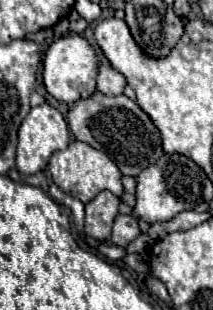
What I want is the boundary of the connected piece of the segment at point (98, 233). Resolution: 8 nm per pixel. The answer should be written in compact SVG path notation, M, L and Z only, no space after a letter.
M102 190L94 200L90 200L86 204L86 220L84 220L86 236L94 240L108 240L110 228L118 214L118 204L120 200L108 190Z

